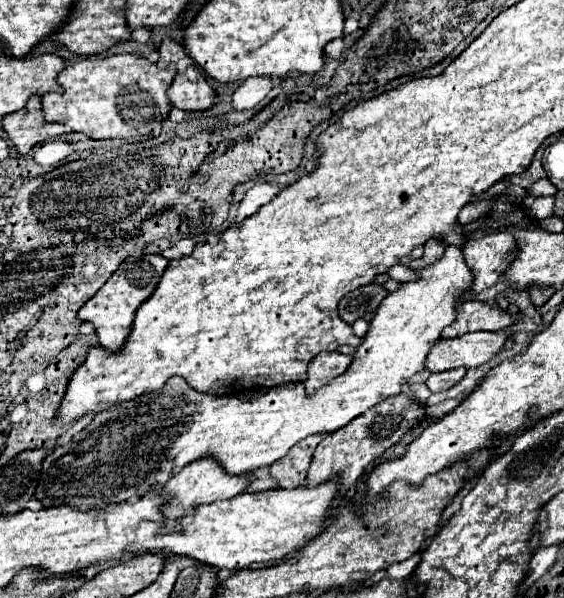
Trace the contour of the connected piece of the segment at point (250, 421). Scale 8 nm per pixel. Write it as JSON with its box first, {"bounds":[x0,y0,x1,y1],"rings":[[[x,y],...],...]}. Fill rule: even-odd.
{"bounds":[35,247,473,507],"rings":[[[445,247],[443,255],[417,271],[415,281],[401,283],[395,293],[389,293],[363,339],[363,343],[357,347],[353,355],[351,367],[321,387],[315,395],[307,395],[303,383],[285,383],[279,387],[269,389],[267,395],[261,395],[253,401],[241,401],[237,397],[219,397],[219,395],[205,395],[199,391],[193,391],[185,379],[175,375],[165,383],[161,393],[147,393],[141,395],[141,401],[137,403],[137,411],[133,415],[121,415],[121,411],[109,421],[109,411],[95,413],[93,421],[79,433],[73,435],[73,439],[63,445],[55,447],[51,455],[45,457],[39,487],[35,491],[37,499],[45,507],[53,505],[71,505],[75,507],[77,501],[89,501],[89,507],[99,507],[103,501],[93,495],[109,495],[109,503],[133,499],[133,493],[139,497],[161,489],[177,471],[181,471],[187,463],[201,459],[201,457],[215,457],[229,473],[251,473],[263,465],[271,465],[287,455],[287,451],[297,445],[301,439],[313,435],[313,433],[333,433],[341,427],[345,427],[351,419],[359,417],[369,407],[385,401],[387,397],[399,395],[401,387],[419,371],[425,369],[425,359],[433,343],[441,337],[441,331],[445,325],[451,325],[457,315],[459,299],[465,291],[471,289],[473,275],[471,269],[465,263],[463,251],[459,247]],[[109,433],[119,433],[121,437],[115,445],[109,445]]]}

